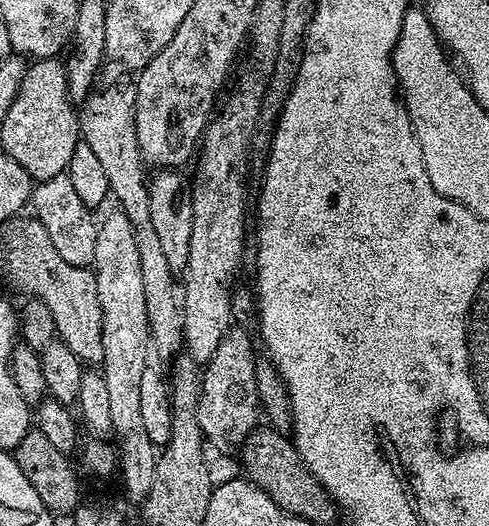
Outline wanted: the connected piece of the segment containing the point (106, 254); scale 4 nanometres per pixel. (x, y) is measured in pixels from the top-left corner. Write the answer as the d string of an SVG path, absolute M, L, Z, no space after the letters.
M114 209L106 220L98 223L92 270L102 310L104 357L100 364L100 374L108 389L111 432L113 437L118 438L116 447L121 452L122 483L135 501L141 501L146 498L148 489L152 489L156 462L156 446L147 436L140 414L140 376L148 370L146 351L148 355L151 350L150 326L144 301L144 277L140 273L140 249L136 249L132 221L128 221L121 209Z

